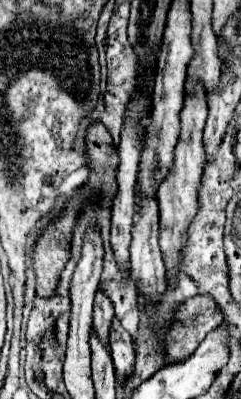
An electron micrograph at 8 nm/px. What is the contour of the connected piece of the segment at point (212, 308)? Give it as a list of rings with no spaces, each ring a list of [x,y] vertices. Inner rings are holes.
[[[200,294],[184,302],[172,324],[172,332],[166,338],[166,356],[168,362],[176,362],[192,354],[196,346],[204,340],[224,320],[216,300],[210,294]]]

